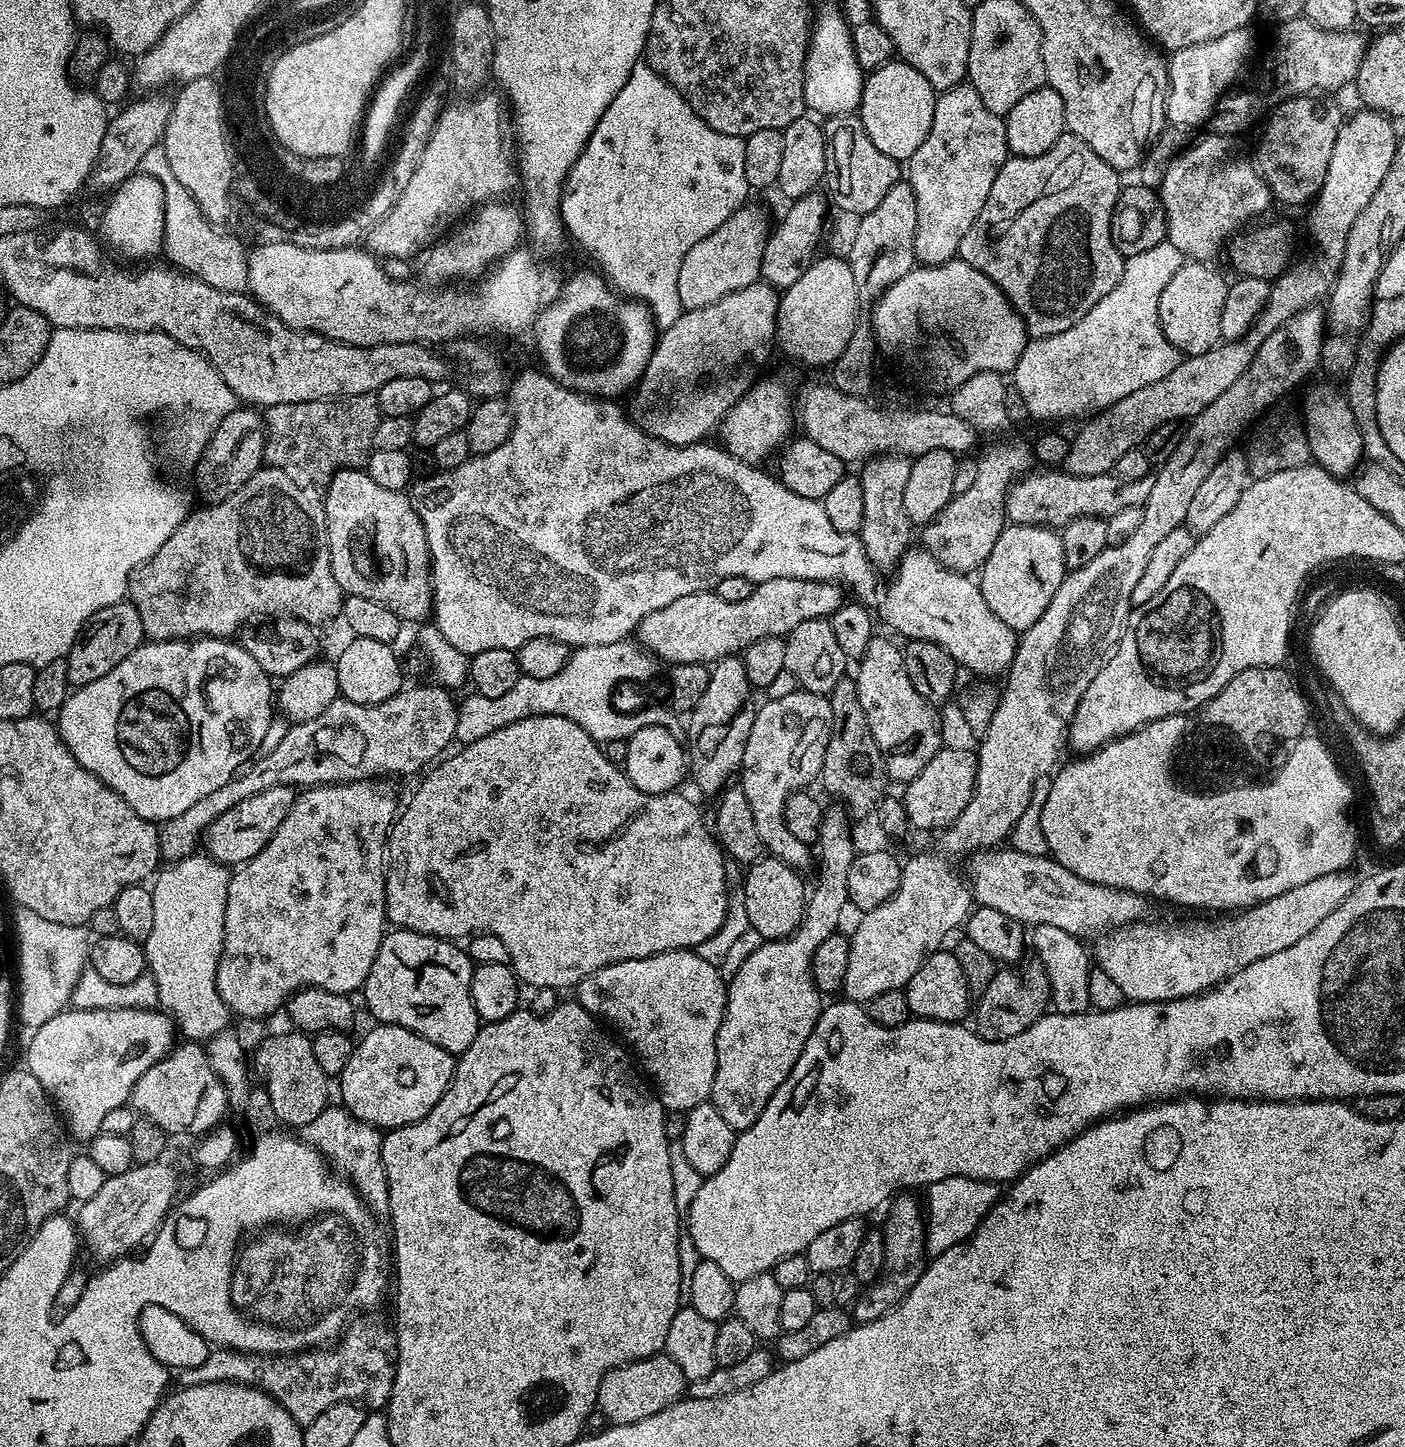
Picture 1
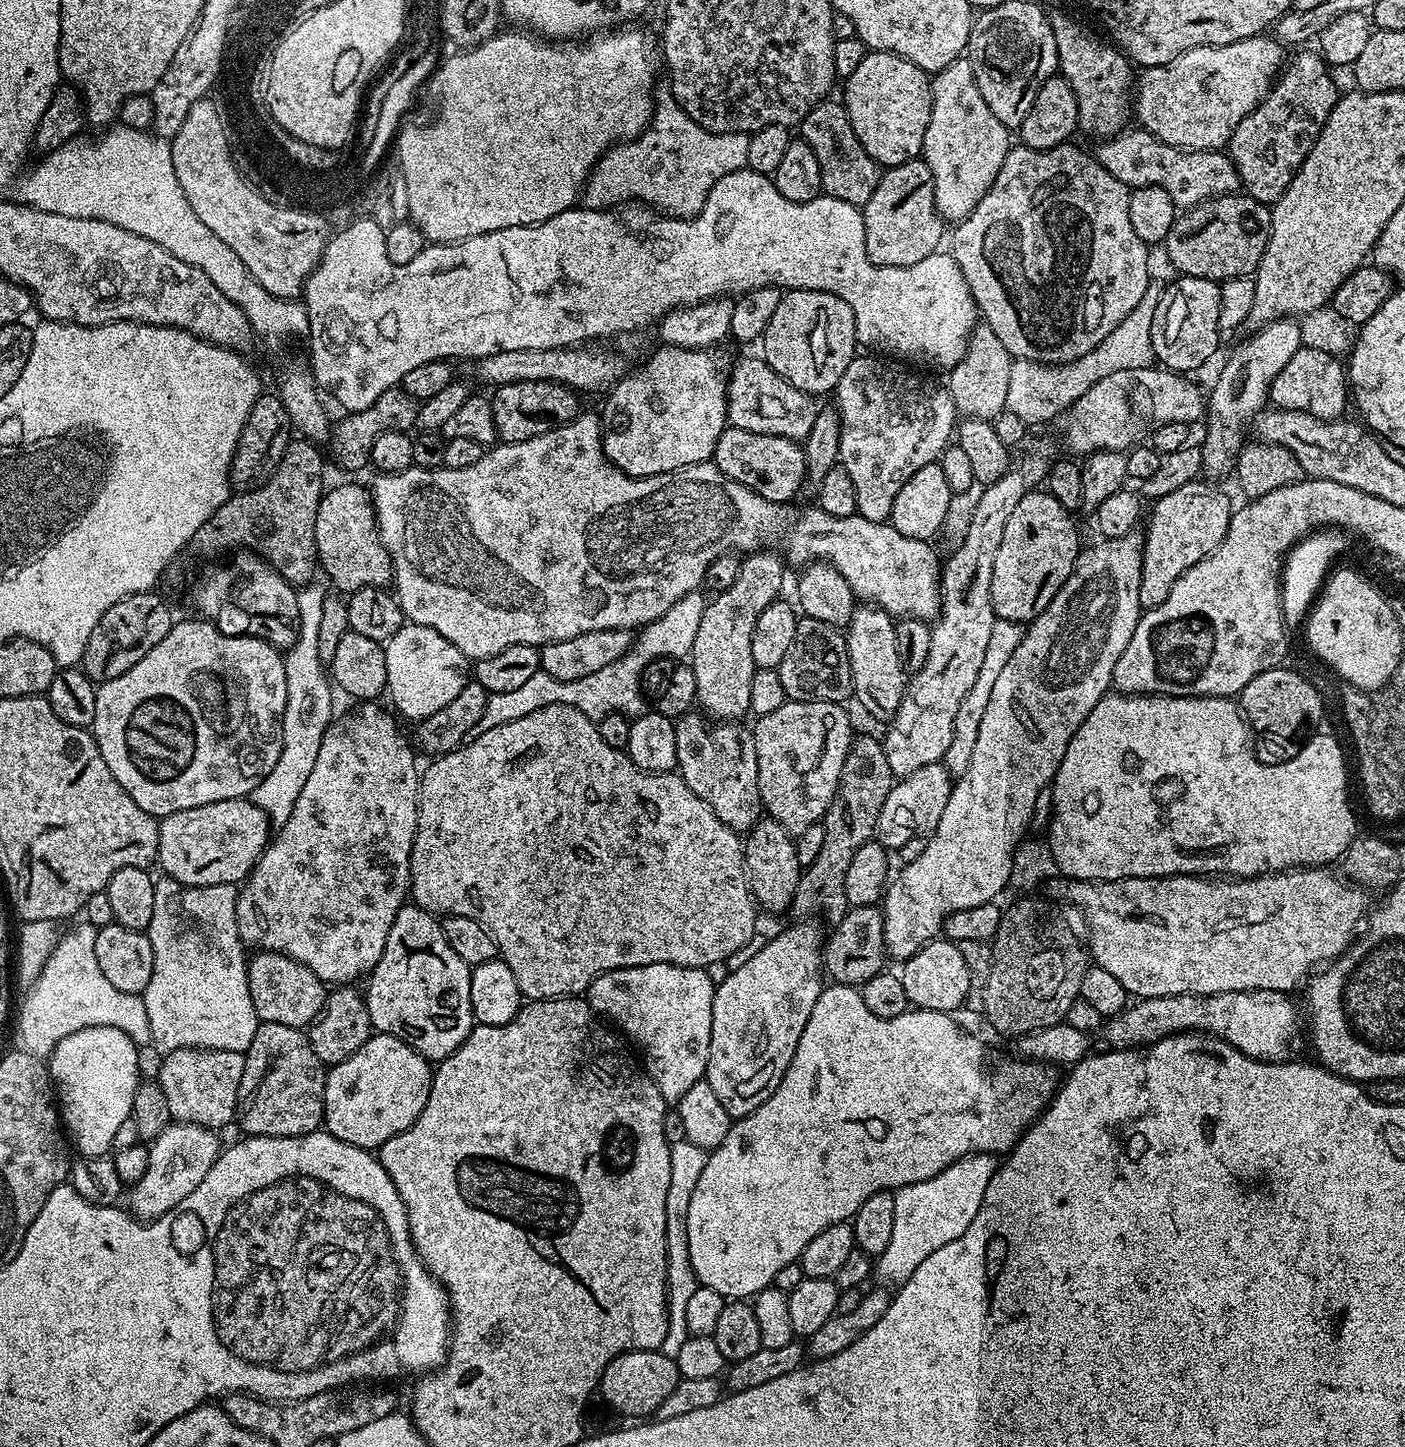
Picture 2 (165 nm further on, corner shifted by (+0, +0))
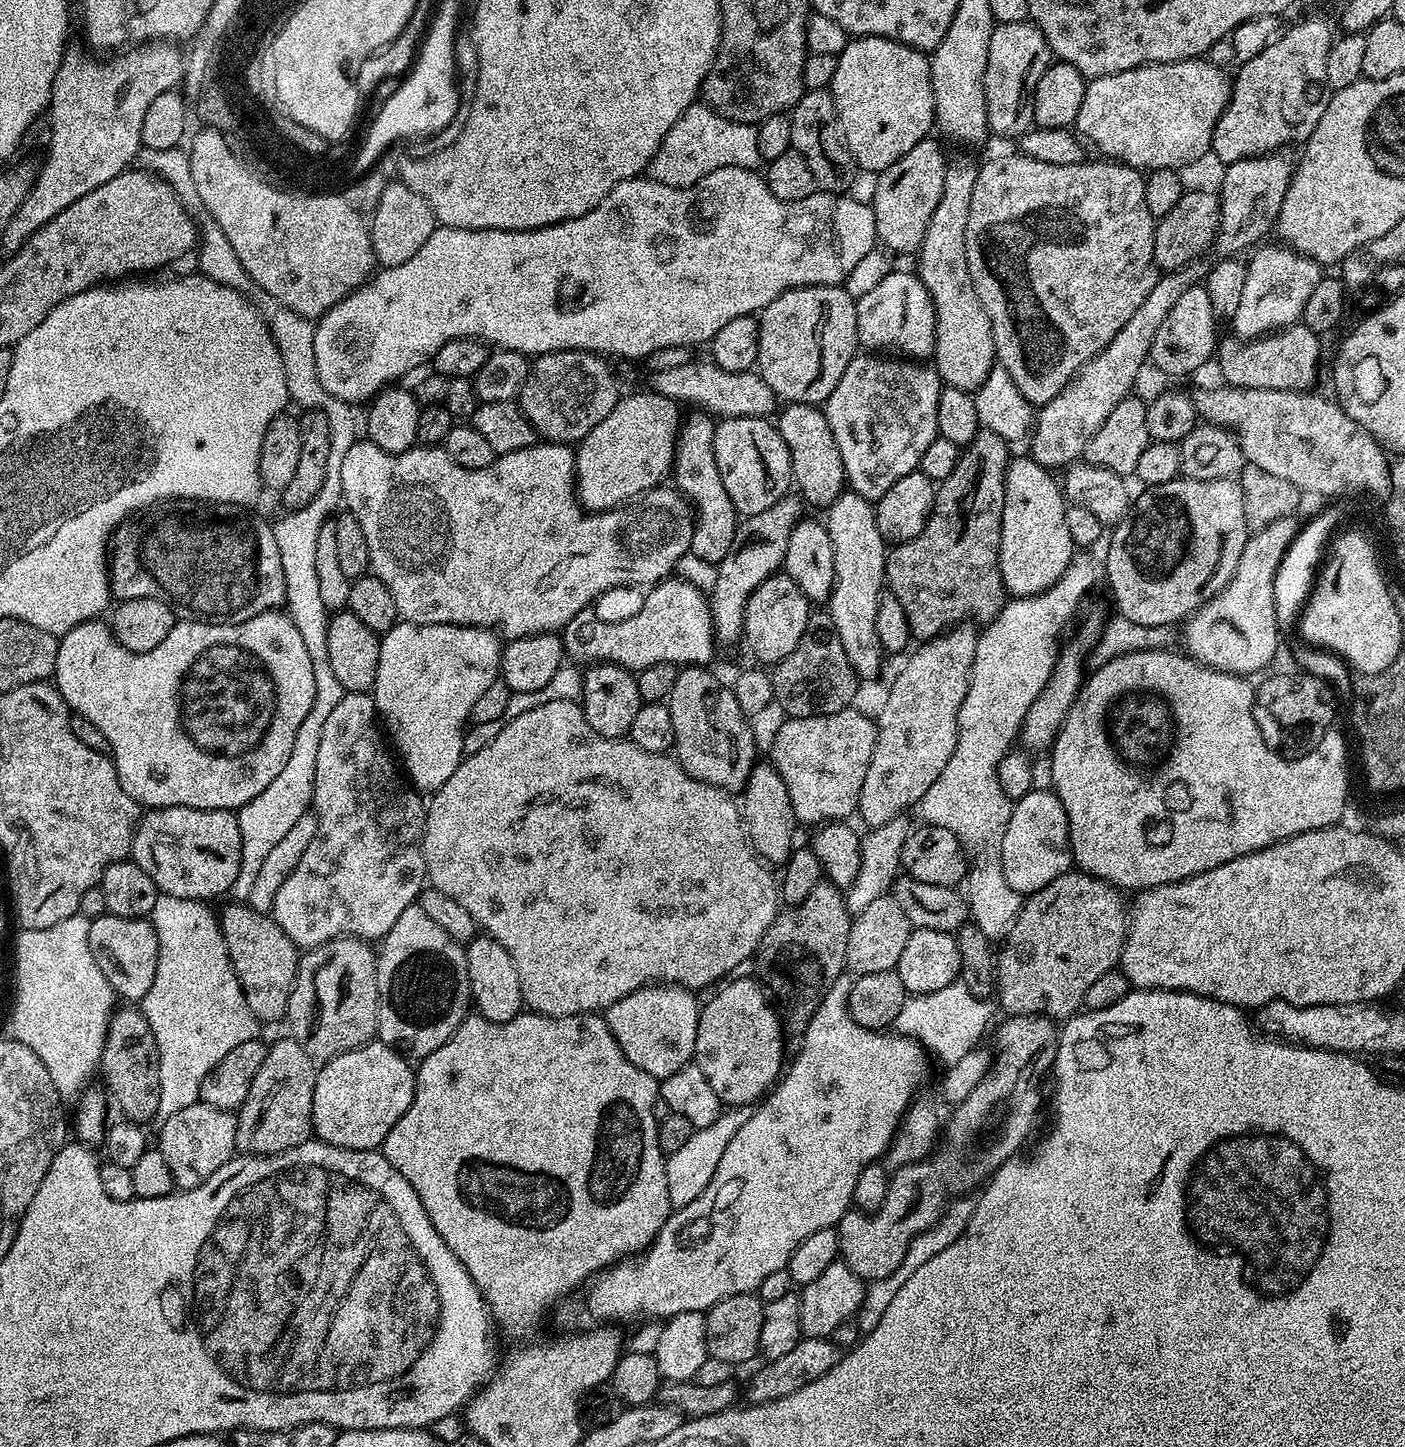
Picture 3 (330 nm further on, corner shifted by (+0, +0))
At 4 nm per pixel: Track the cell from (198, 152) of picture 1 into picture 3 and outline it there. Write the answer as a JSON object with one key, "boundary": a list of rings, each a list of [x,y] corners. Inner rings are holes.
{"boundary":[[[207,126],[201,127],[201,129],[201,132],[193,138],[192,145],[187,145],[186,148],[190,164],[190,175],[194,178],[194,187],[198,189],[201,209],[212,216],[214,222],[218,222],[218,226],[222,226],[222,234],[226,234],[227,240],[230,241],[230,246],[234,246],[234,254],[238,254],[238,262],[242,262],[242,266],[246,266],[246,274],[250,274],[253,282],[266,294],[270,294],[270,298],[274,298],[282,306],[294,310],[294,314],[302,314],[309,318],[319,318],[330,311],[335,304],[342,302],[342,298],[346,298],[351,292],[355,292],[369,276],[373,275],[377,263],[376,255],[372,253],[372,238],[369,225],[356,220],[356,216],[352,216],[352,209],[348,208],[347,204],[343,204],[341,200],[337,199],[296,200],[290,196],[268,191],[268,188],[265,188],[264,185],[246,176],[244,172],[240,173],[238,166],[234,166],[231,157],[227,155],[227,149],[221,144],[223,136],[218,129],[212,129]]]}

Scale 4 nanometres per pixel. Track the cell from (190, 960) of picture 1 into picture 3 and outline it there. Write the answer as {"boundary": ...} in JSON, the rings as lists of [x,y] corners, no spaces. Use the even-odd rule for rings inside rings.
{"boundary":[[[161,894],[154,902],[150,917],[158,934],[158,970],[154,970],[154,982],[144,995],[142,1011],[158,1050],[160,1093],[156,1120],[160,1122],[197,1103],[206,1074],[210,1074],[210,1070],[214,1070],[234,1046],[242,1046],[242,1042],[250,1042],[261,1035],[261,1021],[257,1020],[250,1006],[246,1006],[246,994],[242,994],[242,986],[232,969],[217,913],[208,908],[211,907],[203,900]]]}

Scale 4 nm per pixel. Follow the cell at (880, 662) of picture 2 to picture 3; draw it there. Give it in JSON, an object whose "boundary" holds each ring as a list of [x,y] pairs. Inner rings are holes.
{"boundary":[[[845,490],[827,508],[826,516],[826,527],[834,546],[836,571],[836,581],[832,587],[832,595],[826,601],[826,611],[834,622],[834,630],[838,630],[838,638],[842,638],[846,658],[850,658],[850,666],[856,671],[857,677],[876,676],[880,672],[880,663],[886,659],[886,653],[878,640],[878,629],[874,626],[878,618],[880,594],[886,588],[886,541],[882,534],[878,534],[873,501],[862,498],[856,492]]]}

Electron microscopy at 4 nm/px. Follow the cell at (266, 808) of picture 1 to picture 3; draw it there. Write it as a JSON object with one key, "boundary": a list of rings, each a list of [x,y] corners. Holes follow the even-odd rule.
{"boundary":[[[153,808],[145,811],[137,823],[136,831],[132,833],[130,859],[154,878],[156,887],[163,895],[212,902],[215,896],[223,892],[231,893],[234,878],[238,878],[242,862],[242,834],[236,821],[236,812],[226,808]]]}

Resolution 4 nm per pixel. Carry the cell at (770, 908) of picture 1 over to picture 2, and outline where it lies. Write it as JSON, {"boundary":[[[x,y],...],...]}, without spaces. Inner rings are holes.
{"boundary":[[[761,818],[746,833],[744,845],[744,866],[750,873],[753,897],[761,909],[780,912],[791,909],[792,899],[798,890],[801,867],[796,853],[796,841],[778,821]]]}

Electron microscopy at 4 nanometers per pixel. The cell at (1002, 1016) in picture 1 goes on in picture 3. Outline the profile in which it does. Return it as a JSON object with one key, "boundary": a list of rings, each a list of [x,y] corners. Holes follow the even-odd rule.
{"boundary":[[[1069,870],[1021,903],[1016,921],[1003,937],[1001,944],[1004,945],[999,945],[996,958],[995,991],[998,996],[1000,992],[1000,1004],[1008,1016],[1067,1018],[1081,1011],[1090,985],[1119,965],[1130,919],[1124,896],[1115,884],[1107,884],[1088,872]]]}

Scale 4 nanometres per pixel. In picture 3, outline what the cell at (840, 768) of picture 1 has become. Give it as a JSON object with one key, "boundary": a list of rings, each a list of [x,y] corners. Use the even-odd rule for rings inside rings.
{"boundary":[[[821,882],[800,904],[785,907],[777,915],[756,949],[756,972],[763,987],[778,1004],[780,999],[783,1019],[787,1023],[789,1020],[797,1030],[807,1027],[830,986],[845,975],[846,942],[853,919],[845,893],[833,884]]]}

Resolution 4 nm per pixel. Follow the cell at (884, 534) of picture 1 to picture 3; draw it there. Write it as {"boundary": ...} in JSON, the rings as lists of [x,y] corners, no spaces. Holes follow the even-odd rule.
{"boundary":[[[858,354],[852,359],[850,366],[846,366],[846,374],[842,374],[842,378],[838,378],[838,386],[834,386],[830,398],[825,400],[822,405],[826,422],[830,422],[830,430],[834,434],[834,442],[838,442],[838,454],[842,454],[844,479],[851,491],[858,493],[862,498],[875,502],[882,498],[882,494],[886,494],[886,490],[890,490],[890,486],[894,486],[894,482],[898,482],[898,478],[906,478],[906,474],[919,469],[922,454],[926,454],[930,442],[934,442],[938,435],[938,398],[941,387],[942,381],[940,375],[936,373],[935,367],[924,362],[917,362],[911,358],[885,358],[880,354]]]}

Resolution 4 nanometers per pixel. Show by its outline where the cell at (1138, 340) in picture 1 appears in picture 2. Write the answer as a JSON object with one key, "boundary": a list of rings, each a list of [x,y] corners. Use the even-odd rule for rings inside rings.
{"boundary":[[[1149,283],[1146,294],[1142,294],[1142,302],[1138,302],[1138,306],[1134,306],[1134,310],[1130,310],[1130,314],[1126,314],[1126,318],[1122,318],[1122,322],[1118,322],[1118,326],[1114,326],[1114,330],[1082,358],[1068,364],[1039,364],[1033,360],[1013,359],[1010,390],[1006,394],[1007,411],[1018,414],[1025,426],[1055,421],[1065,408],[1082,398],[1098,378],[1106,378],[1106,374],[1114,374],[1118,370],[1149,367],[1154,360],[1150,326],[1154,322],[1154,310],[1158,310],[1161,291],[1161,285]]]}

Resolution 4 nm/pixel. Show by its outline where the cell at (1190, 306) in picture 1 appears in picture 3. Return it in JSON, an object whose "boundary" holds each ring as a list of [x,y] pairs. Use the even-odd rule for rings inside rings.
{"boundary":[[[1203,286],[1186,290],[1186,294],[1174,302],[1170,314],[1166,314],[1162,326],[1158,326],[1158,334],[1154,334],[1154,342],[1148,351],[1151,367],[1168,376],[1188,376],[1198,371],[1211,356],[1213,359],[1217,351],[1216,327],[1218,321],[1214,309],[1210,307],[1210,294],[1206,294]]]}

